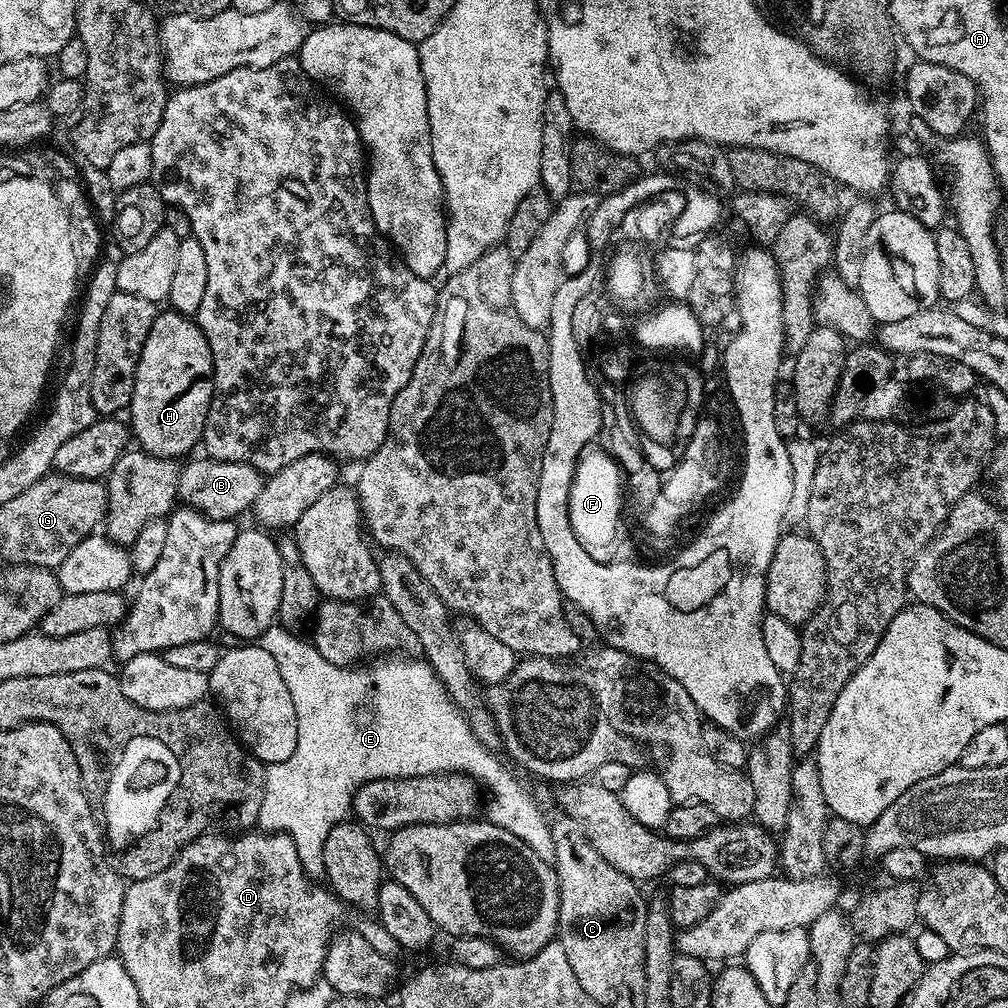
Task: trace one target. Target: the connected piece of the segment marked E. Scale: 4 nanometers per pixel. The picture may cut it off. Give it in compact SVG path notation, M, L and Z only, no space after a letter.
M295 631L280 632L276 642L265 641L263 648L266 654L274 658L274 662L278 662L282 682L286 682L286 690L290 690L290 702L294 702L294 714L298 718L298 746L294 746L294 754L290 754L286 762L267 765L258 824L263 831L285 832L291 838L298 850L302 870L309 878L323 877L324 863L320 857L320 847L326 846L326 834L330 834L336 824L349 819L352 795L367 780L439 776L450 772L470 776L483 787L485 784L496 795L494 822L534 850L538 858L554 861L552 828L544 821L535 800L496 761L495 753L481 750L479 745L474 744L472 731L463 719L456 720L458 709L449 700L440 679L432 673L427 662L420 658L384 658L371 666L339 668L326 662L326 658L315 655L306 644L304 648L303 642L296 640Z

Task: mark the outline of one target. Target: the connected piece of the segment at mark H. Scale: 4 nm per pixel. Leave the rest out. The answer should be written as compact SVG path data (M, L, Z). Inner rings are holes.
M161 311L154 318L154 326L150 326L150 334L146 334L146 346L142 346L142 358L136 371L134 394L130 405L130 413L132 412L130 432L135 443L143 451L150 455L161 456L162 459L176 460L184 455L187 457L189 455L187 452L195 444L197 447L201 443L213 390L210 346L195 319L180 312Z

